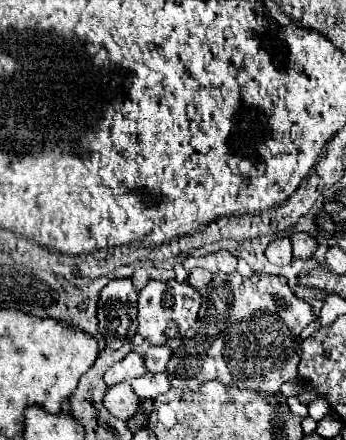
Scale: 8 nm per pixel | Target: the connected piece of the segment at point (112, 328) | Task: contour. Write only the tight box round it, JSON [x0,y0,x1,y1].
[97,278,137,348]

